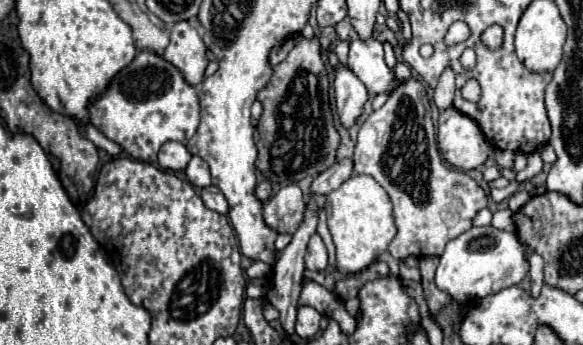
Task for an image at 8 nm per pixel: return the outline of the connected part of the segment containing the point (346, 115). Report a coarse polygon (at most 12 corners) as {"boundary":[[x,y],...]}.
{"boundary":[[344,67],[336,69],[336,105],[342,127],[364,113],[368,91]]}

